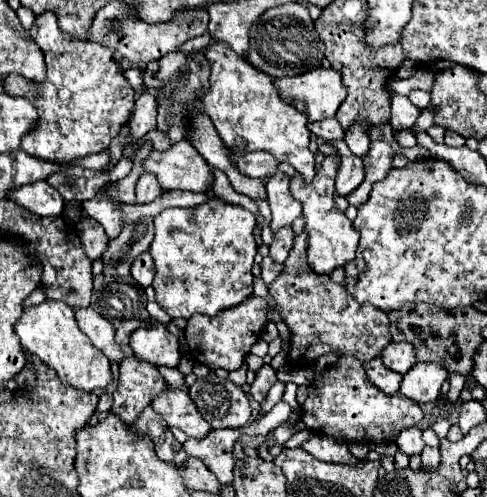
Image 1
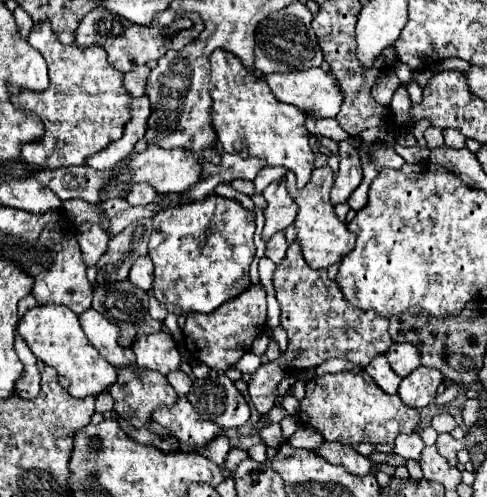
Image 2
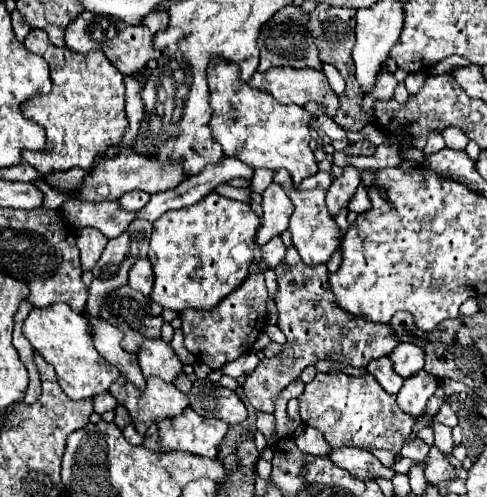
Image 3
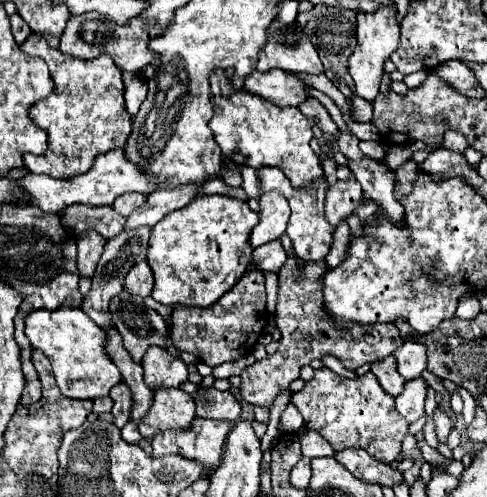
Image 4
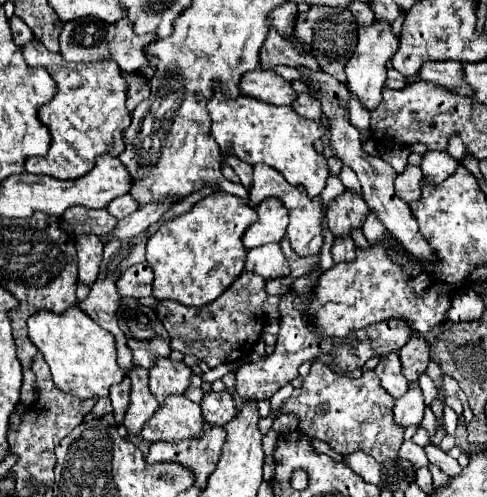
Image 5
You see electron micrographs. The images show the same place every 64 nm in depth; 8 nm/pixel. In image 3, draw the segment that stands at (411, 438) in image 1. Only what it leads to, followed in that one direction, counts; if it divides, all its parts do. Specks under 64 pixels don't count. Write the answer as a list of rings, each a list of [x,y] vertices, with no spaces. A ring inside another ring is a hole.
[[[414,438],[414,440],[404,440],[402,448],[400,448],[400,454],[414,460],[414,462],[424,462],[426,460],[426,454],[428,454],[428,446],[420,440],[420,438]]]

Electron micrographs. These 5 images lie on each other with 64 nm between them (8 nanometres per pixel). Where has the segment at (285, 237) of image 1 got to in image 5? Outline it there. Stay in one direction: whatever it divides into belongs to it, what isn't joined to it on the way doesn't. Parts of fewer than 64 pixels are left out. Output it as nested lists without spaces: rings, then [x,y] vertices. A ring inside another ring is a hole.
[[[266,244],[260,248],[248,250],[246,270],[262,274],[266,280],[282,278],[290,274],[290,266],[288,266],[286,256],[282,254],[280,244]]]

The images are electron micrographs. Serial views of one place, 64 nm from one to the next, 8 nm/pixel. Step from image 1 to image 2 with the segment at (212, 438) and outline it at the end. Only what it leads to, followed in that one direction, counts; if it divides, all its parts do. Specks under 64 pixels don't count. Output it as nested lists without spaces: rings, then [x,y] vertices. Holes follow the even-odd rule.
[[[222,432],[220,436],[216,436],[216,440],[212,440],[212,444],[208,444],[208,448],[184,448],[184,446],[180,446],[180,450],[184,450],[184,452],[194,452],[194,454],[202,454],[204,458],[208,458],[208,460],[212,460],[218,468],[220,468],[220,472],[222,472],[222,476],[224,478],[230,478],[230,470],[224,466],[224,462],[226,462],[226,456],[228,456],[228,452],[230,452],[230,448],[232,448],[232,444],[230,444],[230,438]]]

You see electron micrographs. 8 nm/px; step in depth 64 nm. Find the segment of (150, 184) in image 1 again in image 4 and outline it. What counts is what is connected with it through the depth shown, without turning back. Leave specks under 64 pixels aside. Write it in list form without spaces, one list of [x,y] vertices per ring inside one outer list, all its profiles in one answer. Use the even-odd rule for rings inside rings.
[[[132,192],[132,194],[124,194],[120,198],[114,200],[114,210],[122,216],[130,216],[136,208],[140,208],[140,204],[144,204],[146,196],[144,194],[138,194],[138,192]]]

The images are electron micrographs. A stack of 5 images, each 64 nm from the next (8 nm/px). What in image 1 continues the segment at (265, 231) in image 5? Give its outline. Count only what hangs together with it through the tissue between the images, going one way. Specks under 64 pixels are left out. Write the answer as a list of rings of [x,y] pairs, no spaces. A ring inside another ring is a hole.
[[[276,172],[266,182],[268,202],[270,202],[270,210],[272,210],[270,226],[274,232],[278,232],[284,226],[290,226],[302,214],[302,204],[298,200],[294,200],[288,184],[290,184],[290,176],[284,172]]]

